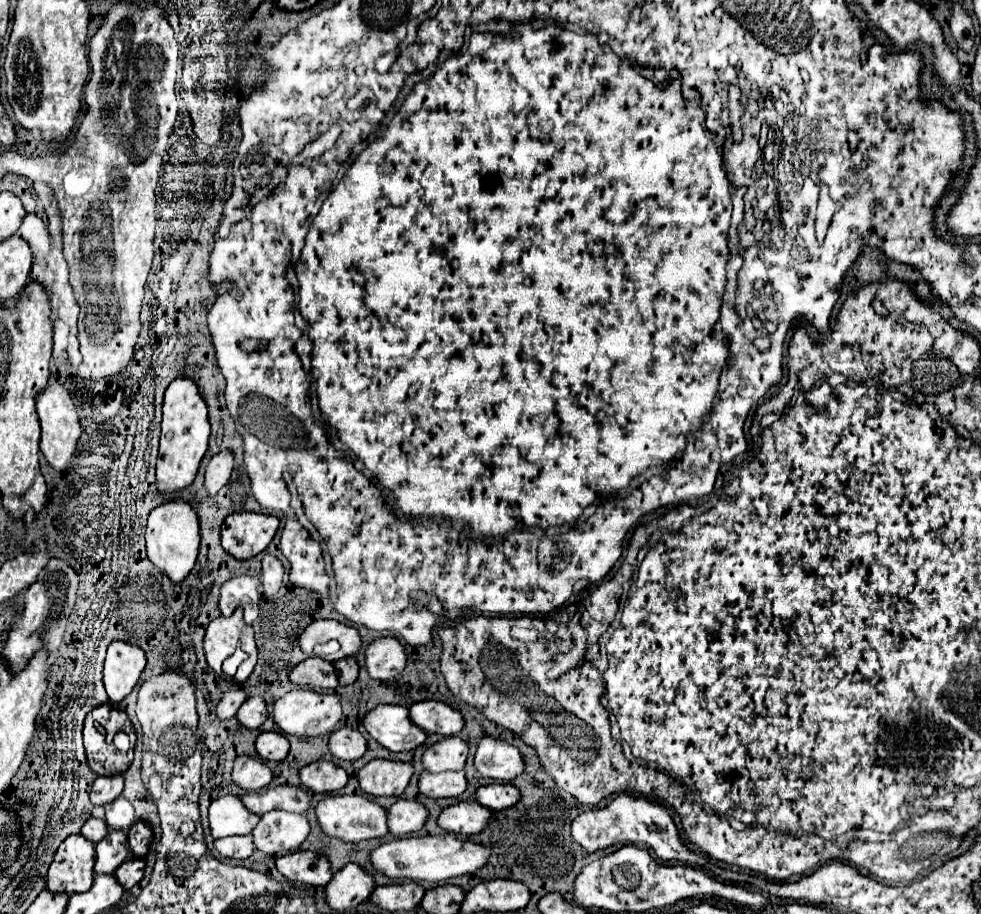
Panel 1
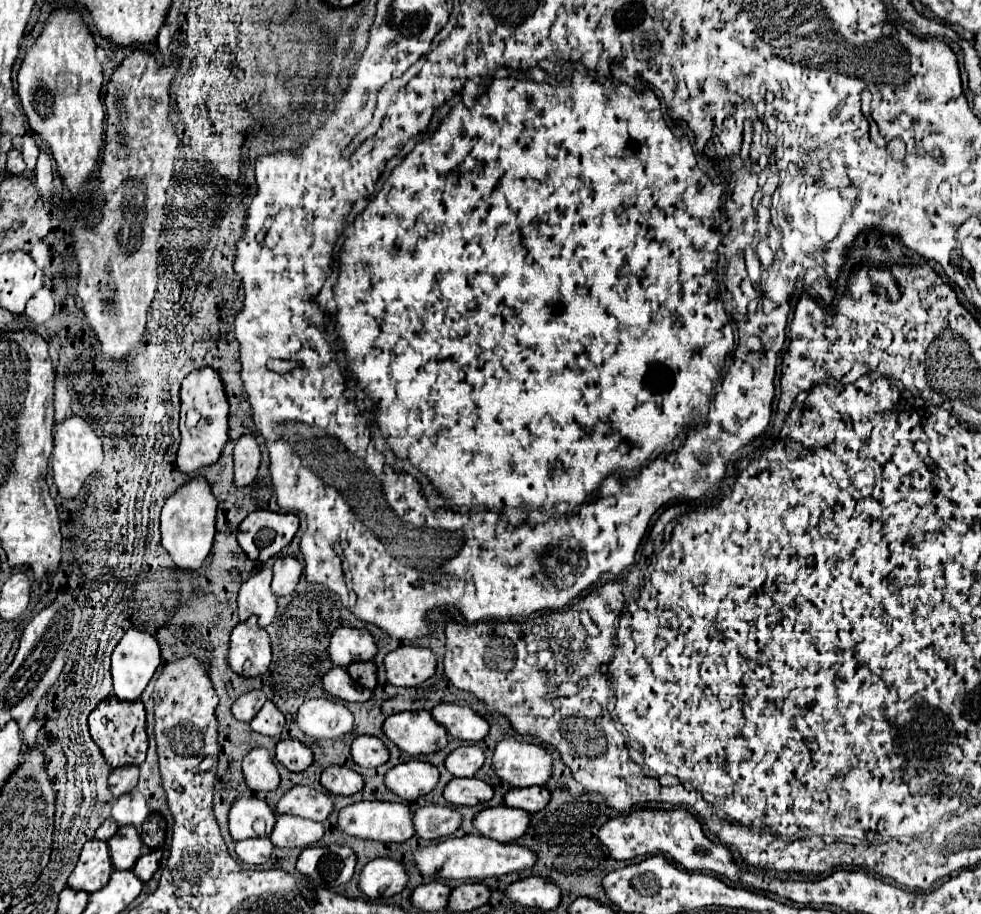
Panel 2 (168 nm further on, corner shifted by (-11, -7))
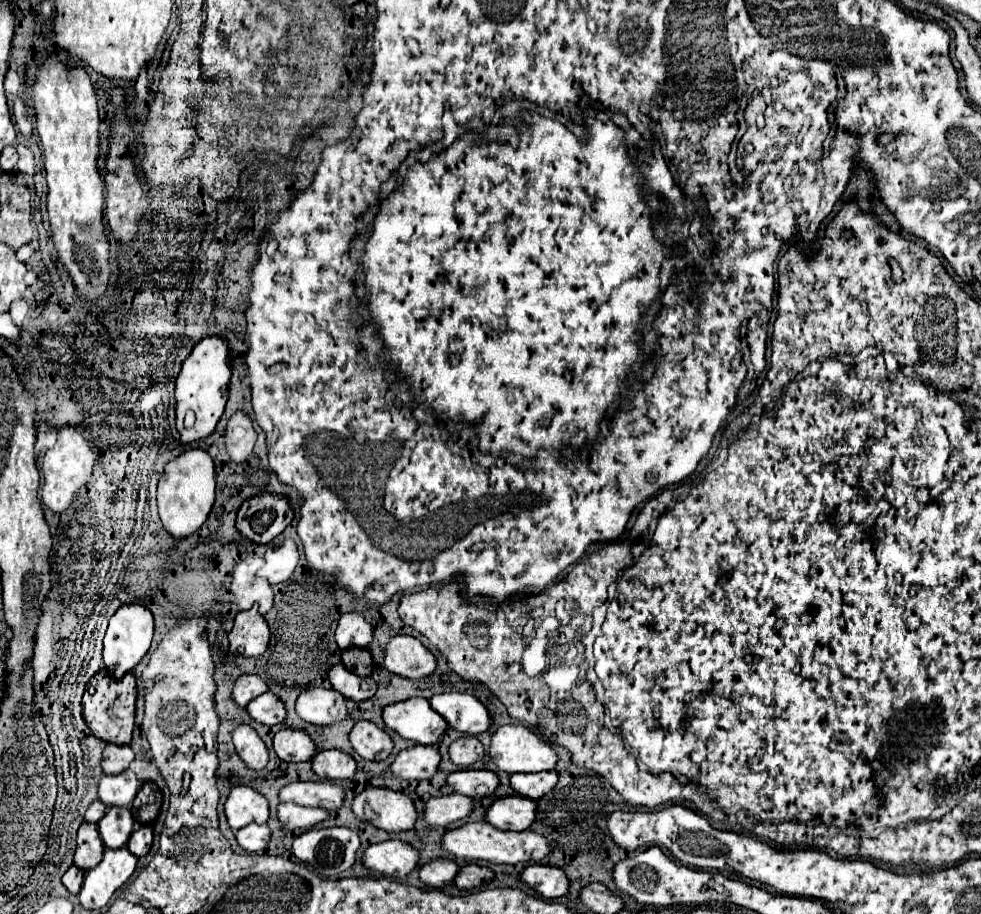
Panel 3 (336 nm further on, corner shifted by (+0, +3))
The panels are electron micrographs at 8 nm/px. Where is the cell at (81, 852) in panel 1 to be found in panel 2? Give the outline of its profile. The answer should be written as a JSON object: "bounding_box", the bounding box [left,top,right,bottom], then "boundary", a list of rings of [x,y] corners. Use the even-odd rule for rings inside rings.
{"bounding_box":[69,838,113,894],"boundary":[[[93,838],[83,846],[79,862],[73,874],[69,876],[69,886],[91,894],[109,882],[111,872],[113,872],[113,864],[107,842]]]}

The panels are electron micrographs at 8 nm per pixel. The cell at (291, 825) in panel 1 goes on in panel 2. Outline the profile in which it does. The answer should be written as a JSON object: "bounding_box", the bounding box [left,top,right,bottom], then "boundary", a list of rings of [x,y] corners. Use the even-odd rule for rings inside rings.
{"bounding_box":[269,816,323,848],"boundary":[[[279,816],[273,834],[269,836],[273,846],[279,848],[307,848],[321,840],[323,824],[299,818],[299,816]]]}

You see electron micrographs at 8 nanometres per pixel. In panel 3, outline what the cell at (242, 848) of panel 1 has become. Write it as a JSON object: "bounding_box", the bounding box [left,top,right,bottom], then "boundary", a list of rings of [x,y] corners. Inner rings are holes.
{"bounding_box":[236,824,270,852],"boundary":[[[248,824],[248,828],[240,828],[236,832],[236,840],[246,852],[264,852],[270,840],[270,828],[266,824]]]}

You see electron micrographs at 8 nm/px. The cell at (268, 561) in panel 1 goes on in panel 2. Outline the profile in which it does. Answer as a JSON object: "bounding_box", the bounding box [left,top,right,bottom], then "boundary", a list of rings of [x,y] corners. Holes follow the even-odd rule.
{"bounding_box":[271,556,303,596],"boundary":[[[293,556],[277,558],[275,564],[273,564],[271,588],[275,590],[277,596],[287,596],[295,590],[301,574],[303,574],[303,564],[297,558],[293,558]]]}

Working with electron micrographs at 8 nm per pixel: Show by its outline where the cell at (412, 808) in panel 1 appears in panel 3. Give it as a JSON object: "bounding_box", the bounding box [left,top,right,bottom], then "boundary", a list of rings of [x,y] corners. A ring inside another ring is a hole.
{"bounding_box":[422,794,474,826],"boundary":[[[448,794],[424,802],[422,818],[430,826],[448,826],[472,812],[474,800],[462,794]]]}

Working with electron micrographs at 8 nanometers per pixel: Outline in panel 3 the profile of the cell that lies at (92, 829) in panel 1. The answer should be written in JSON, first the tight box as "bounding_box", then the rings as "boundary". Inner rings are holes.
{"bounding_box":[84,800,106,824],"boundary":[[[96,800],[88,810],[86,810],[86,816],[84,816],[84,820],[86,822],[92,822],[92,824],[96,824],[102,816],[106,814],[106,806],[100,802],[100,800]]]}

